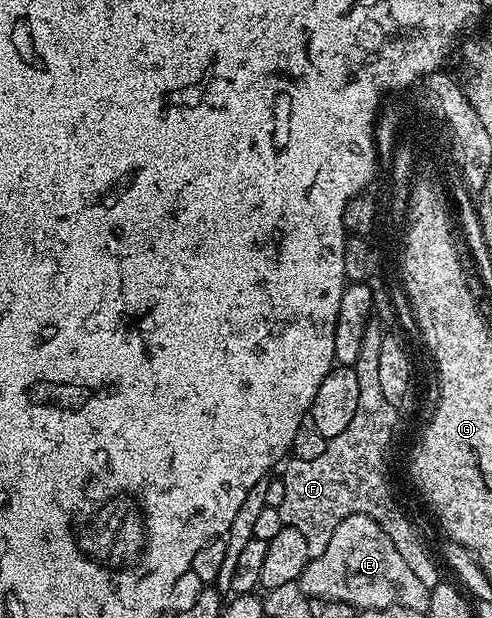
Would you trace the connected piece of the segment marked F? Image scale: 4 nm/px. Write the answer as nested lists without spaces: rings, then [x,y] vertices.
[[[376,321],[366,325],[357,363],[353,366],[356,377],[361,379],[362,387],[360,403],[356,403],[356,415],[352,415],[352,423],[348,423],[346,430],[327,440],[324,455],[307,461],[291,460],[286,474],[281,474],[280,477],[284,483],[284,503],[276,513],[277,516],[282,516],[282,525],[296,527],[296,531],[308,539],[311,557],[324,555],[324,547],[328,547],[332,531],[338,529],[338,524],[344,518],[357,513],[368,516],[392,539],[396,551],[415,572],[416,579],[432,590],[442,580],[442,574],[430,555],[431,550],[415,540],[414,533],[411,533],[406,521],[399,516],[398,509],[394,509],[382,475],[382,449],[387,438],[396,434],[400,419],[400,413],[384,399],[383,388],[379,387],[380,351],[384,336],[384,329]]]

